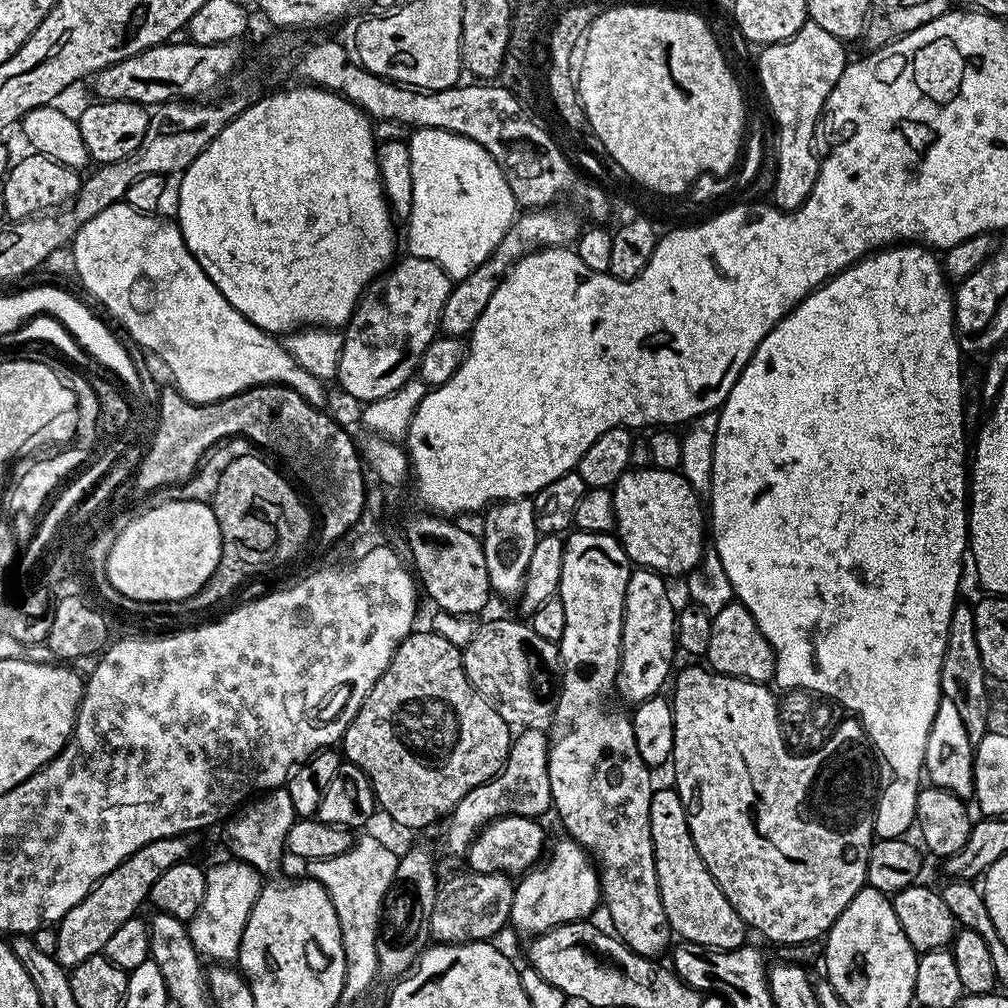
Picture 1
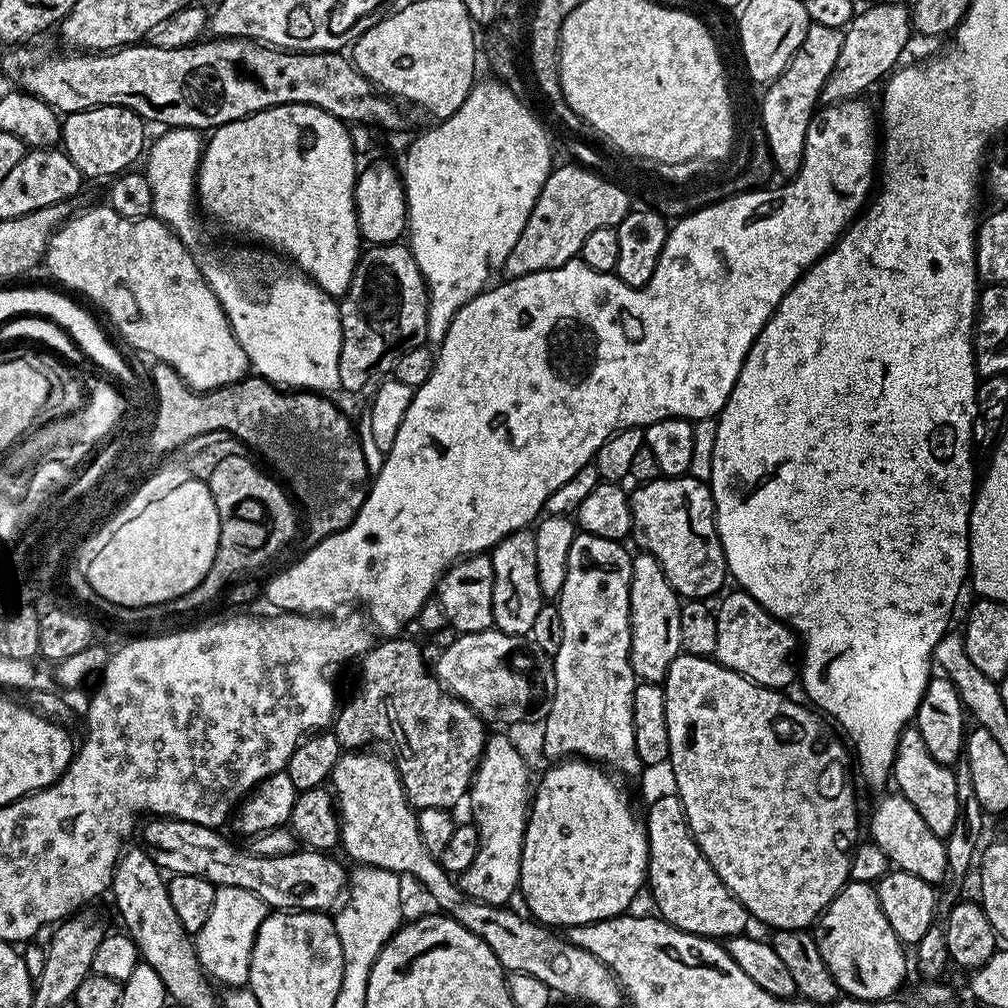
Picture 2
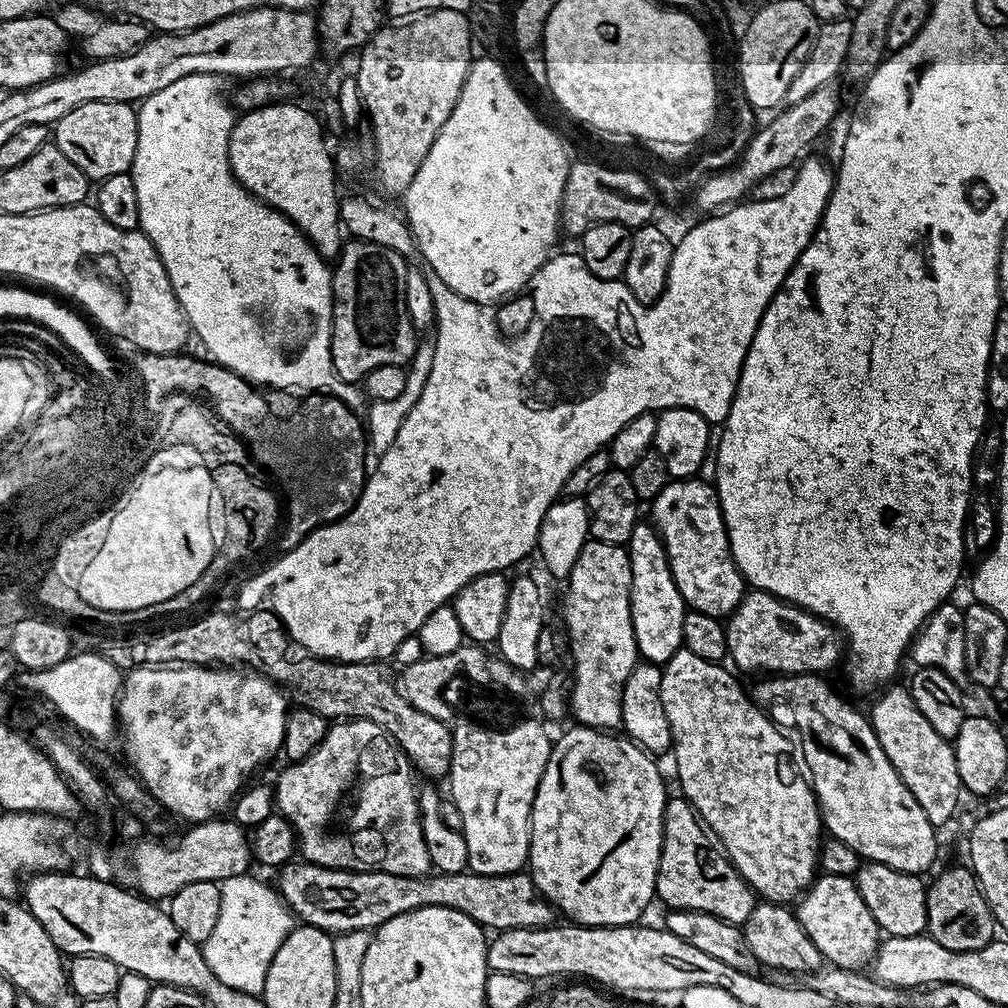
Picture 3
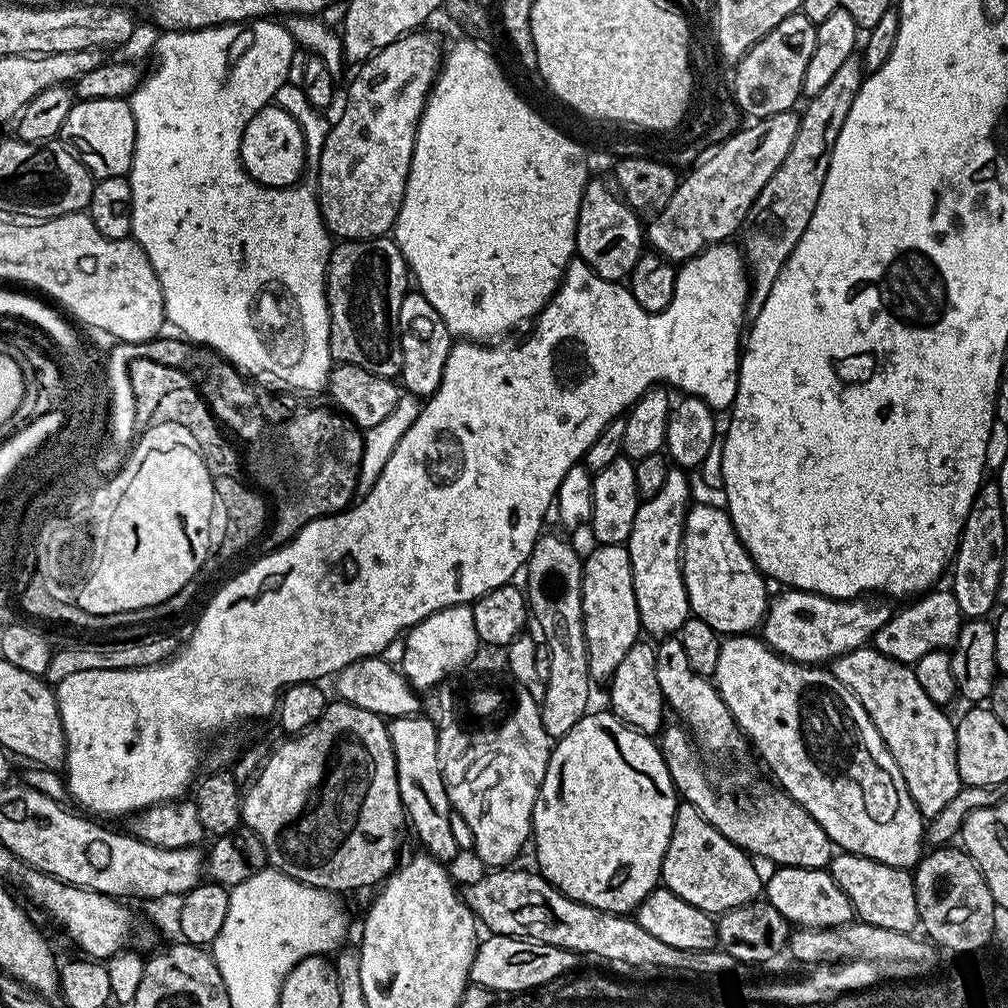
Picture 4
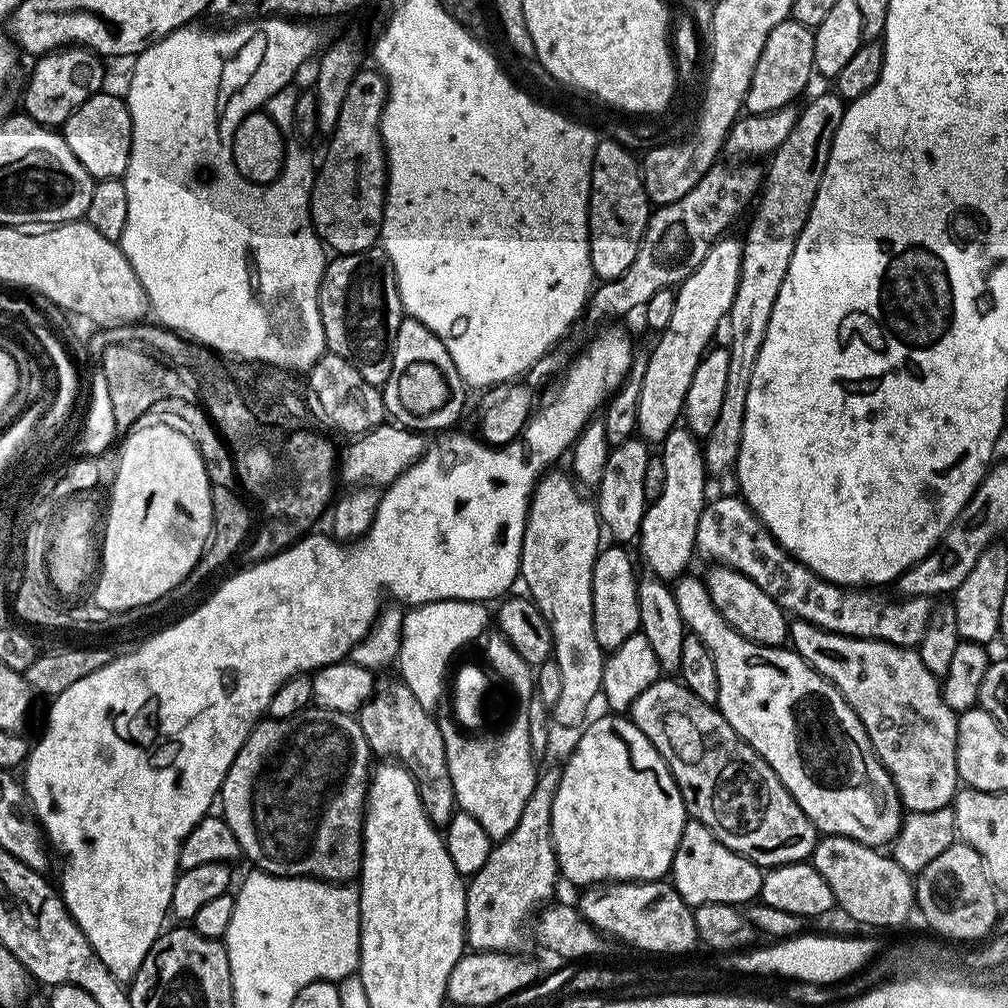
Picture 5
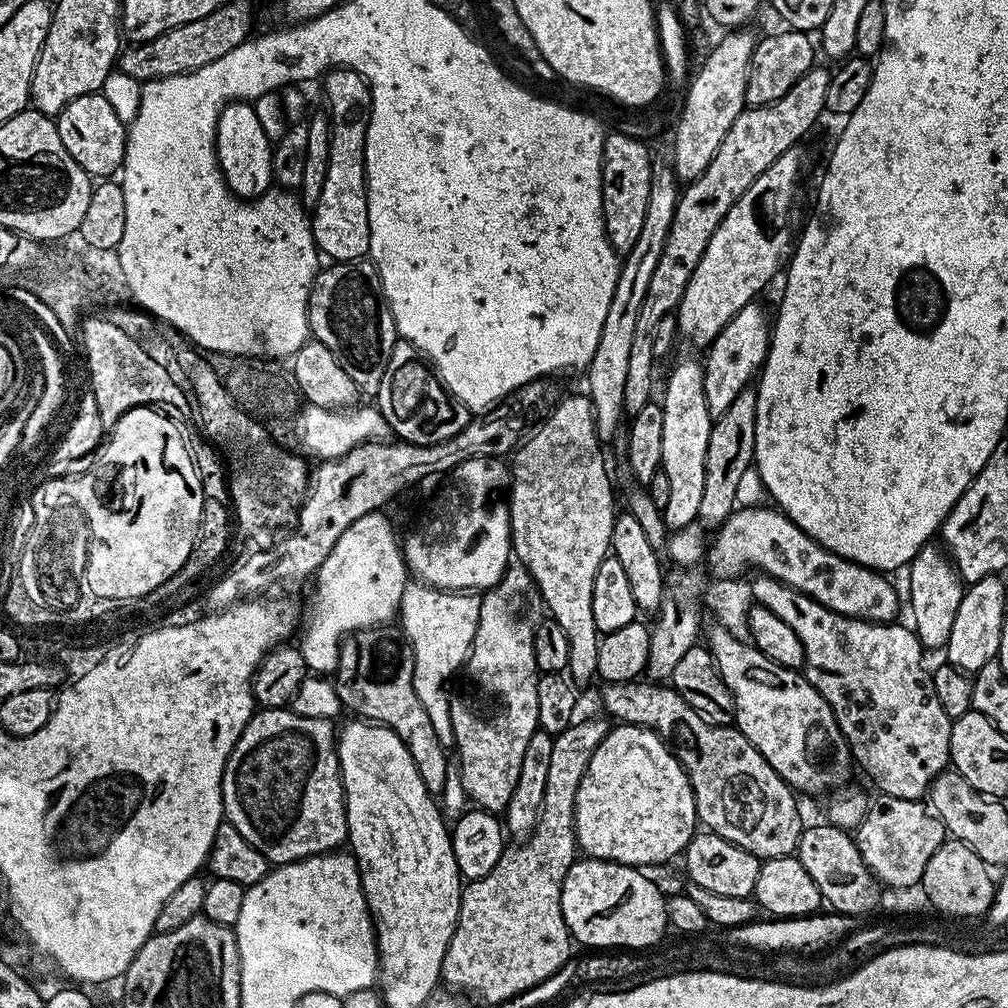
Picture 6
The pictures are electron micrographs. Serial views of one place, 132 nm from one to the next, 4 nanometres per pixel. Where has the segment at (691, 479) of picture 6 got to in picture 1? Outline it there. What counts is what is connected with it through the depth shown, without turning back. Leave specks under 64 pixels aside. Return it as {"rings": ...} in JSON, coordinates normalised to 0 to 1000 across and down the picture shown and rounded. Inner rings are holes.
{"rings":[[[631,565],[621,581],[615,667],[611,671],[611,687],[616,695],[624,694],[624,699],[627,700],[652,689],[658,684],[655,682],[664,678],[665,668],[668,666],[667,654],[673,651],[672,604],[667,603],[667,595],[663,592],[663,583],[659,578],[660,572],[654,567]]]}

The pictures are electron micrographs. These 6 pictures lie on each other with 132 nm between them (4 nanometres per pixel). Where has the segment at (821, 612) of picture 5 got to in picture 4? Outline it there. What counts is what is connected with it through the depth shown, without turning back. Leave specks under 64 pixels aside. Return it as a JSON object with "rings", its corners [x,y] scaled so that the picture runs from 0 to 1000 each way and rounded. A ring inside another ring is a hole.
{"rings":[[[922,585],[912,593],[898,598],[901,600],[894,607],[892,604],[885,610],[883,617],[879,617],[879,621],[875,621],[875,625],[871,625],[865,630],[864,642],[868,643],[870,647],[902,661],[908,661],[911,653],[915,653],[915,649],[923,649],[932,643],[943,644],[944,640],[948,638],[958,612],[950,601],[950,593],[946,593],[946,589],[942,585],[933,586]]]}

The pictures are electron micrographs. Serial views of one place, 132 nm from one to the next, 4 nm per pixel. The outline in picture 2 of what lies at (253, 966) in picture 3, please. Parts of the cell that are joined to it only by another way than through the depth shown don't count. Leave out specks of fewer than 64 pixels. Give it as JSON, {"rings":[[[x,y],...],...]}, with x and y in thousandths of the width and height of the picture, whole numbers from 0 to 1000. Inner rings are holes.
{"rings":[[[232,879],[215,881],[212,903],[208,903],[208,911],[204,911],[204,919],[200,919],[200,923],[192,929],[194,948],[203,965],[211,973],[219,972],[222,978],[245,977],[248,966],[248,946],[259,912],[258,892],[248,887],[248,883],[236,883]]]}

